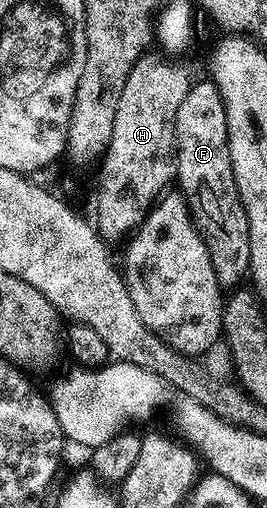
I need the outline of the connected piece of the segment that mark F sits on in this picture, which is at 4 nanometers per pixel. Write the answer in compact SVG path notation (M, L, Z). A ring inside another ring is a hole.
M210 79L192 83L185 98L181 98L181 106L177 106L175 174L178 191L187 202L195 229L209 250L209 262L213 262L213 274L220 288L231 290L242 285L251 270L249 218L233 178L225 106Z

